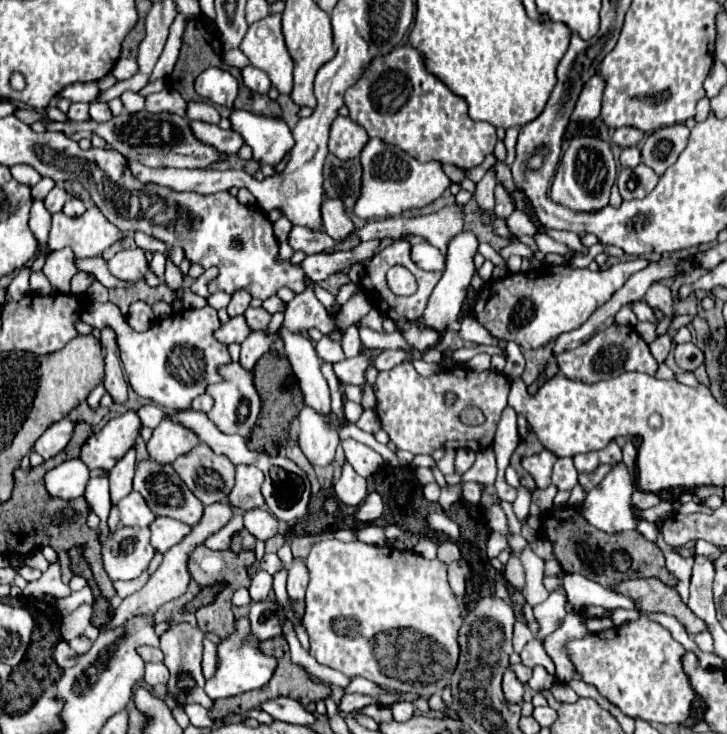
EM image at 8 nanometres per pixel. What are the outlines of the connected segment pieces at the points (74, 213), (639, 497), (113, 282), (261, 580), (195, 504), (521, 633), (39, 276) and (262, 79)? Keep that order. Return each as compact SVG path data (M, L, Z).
M72 197L72 199L66 203L66 207L64 207L64 213L66 213L68 217L80 217L84 211L86 211L86 203L80 201L80 199L76 199L76 197Z
M636 487L634 493L632 493L632 503L634 503L636 507L640 507L640 509L648 509L648 507L658 505L658 503L660 503L660 497L658 497L658 495L648 495L646 491L640 491L640 489Z
M92 257L92 259L86 259L86 261L78 261L76 267L78 267L80 271L92 273L102 285L106 285L106 287L110 287L110 289L112 289L112 287L126 287L126 285L130 285L130 283L126 283L126 281L116 279L116 277L108 271L108 265L106 265L106 261L104 261L102 257Z
M258 571L252 577L248 591L250 591L252 601L264 601L268 597L268 593L272 591L272 575L268 575L266 571Z
M152 459L140 461L136 467L136 475L134 475L134 489L146 499L146 503L154 515L172 517L172 519L178 519L190 527L202 519L204 505L194 497L194 493L188 487L184 487L184 481L176 475L172 465L162 465Z
M516 621L516 625L514 625L514 651L520 653L524 649L524 645L536 637L538 635L534 631L530 631L530 627L524 621Z
M42 271L34 272L29 279L30 290L33 293L40 293L40 295L50 295L52 287L46 276Z
M248 65L242 69L242 77L244 77L244 83L246 87L250 87L254 93L260 93L260 95L266 95L270 91L270 79L264 71Z

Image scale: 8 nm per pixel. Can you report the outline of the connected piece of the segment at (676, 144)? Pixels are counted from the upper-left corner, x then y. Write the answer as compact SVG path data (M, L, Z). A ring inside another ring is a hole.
M684 123L654 131L642 147L642 163L652 167L656 175L662 175L684 151L688 143L688 135L690 129Z

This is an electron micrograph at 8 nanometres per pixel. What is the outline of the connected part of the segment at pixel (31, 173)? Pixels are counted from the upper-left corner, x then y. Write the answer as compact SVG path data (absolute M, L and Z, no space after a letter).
M12 165L12 167L10 167L10 173L12 173L12 177L14 177L18 183L28 185L28 187L34 187L34 185L42 179L40 173L38 173L36 169L32 169L30 165Z

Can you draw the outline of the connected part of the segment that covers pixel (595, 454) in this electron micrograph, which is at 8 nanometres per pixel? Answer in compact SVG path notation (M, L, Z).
M610 441L606 449L576 455L576 461L622 461L622 451L616 445L616 441Z

